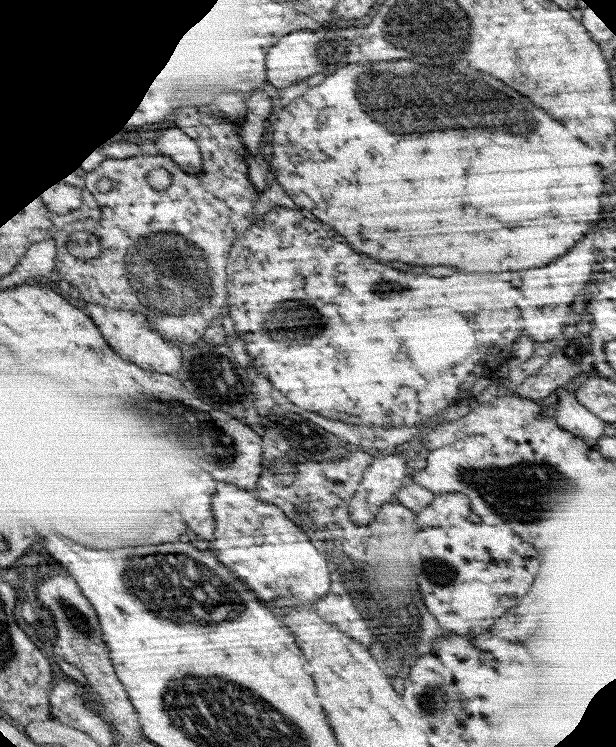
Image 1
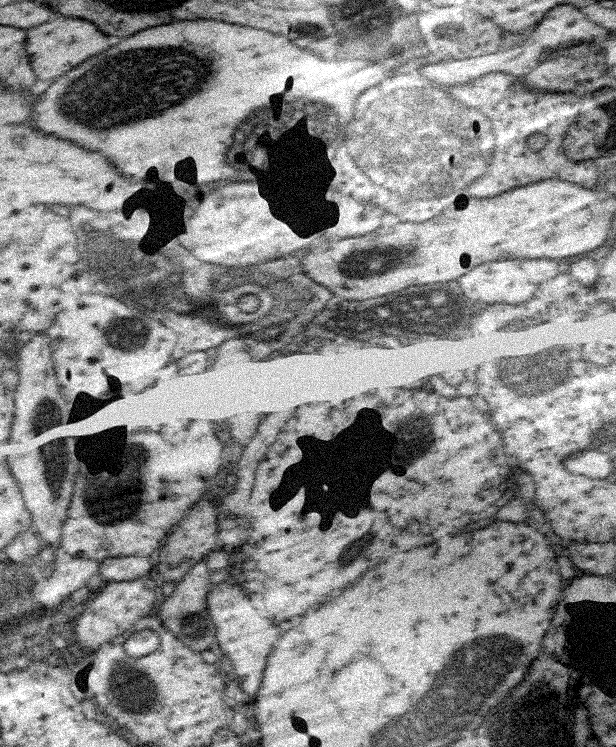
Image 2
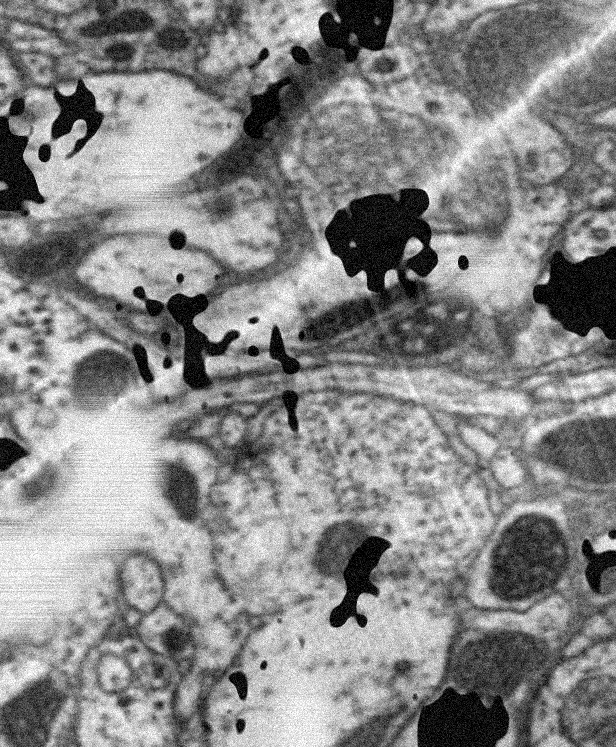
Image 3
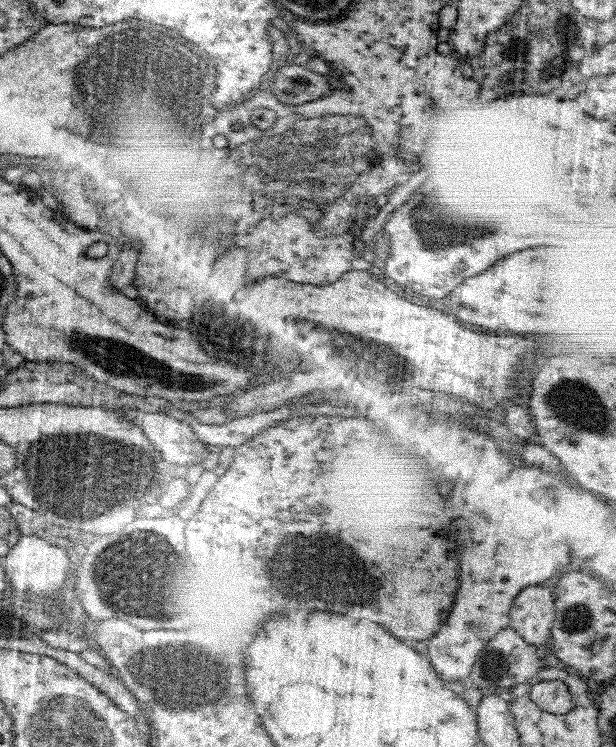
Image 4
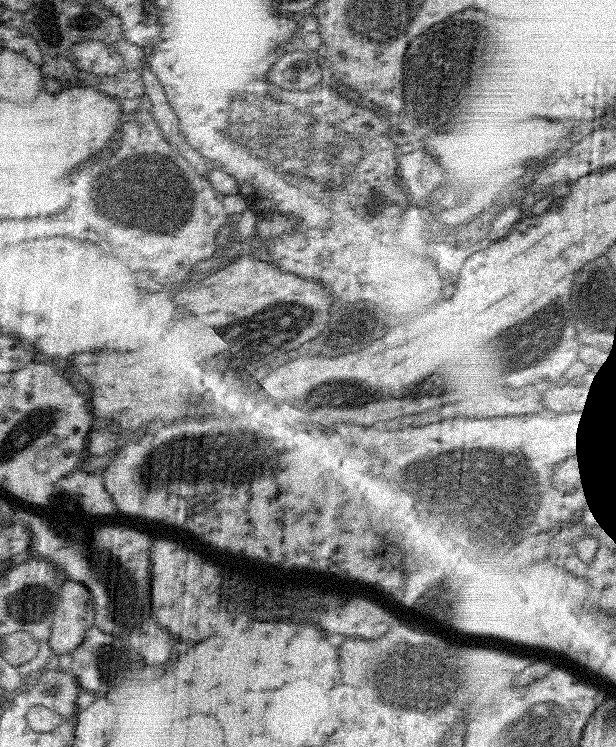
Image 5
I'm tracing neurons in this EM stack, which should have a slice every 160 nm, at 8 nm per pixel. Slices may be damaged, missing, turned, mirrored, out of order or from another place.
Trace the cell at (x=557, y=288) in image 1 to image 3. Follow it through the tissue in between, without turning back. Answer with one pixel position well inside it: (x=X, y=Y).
(x=166, y=490)

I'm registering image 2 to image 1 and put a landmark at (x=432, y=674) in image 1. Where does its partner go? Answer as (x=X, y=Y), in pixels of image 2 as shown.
(x=66, y=248)

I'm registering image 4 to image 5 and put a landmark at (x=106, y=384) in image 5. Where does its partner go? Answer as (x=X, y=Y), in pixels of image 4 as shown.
(x=530, y=375)

